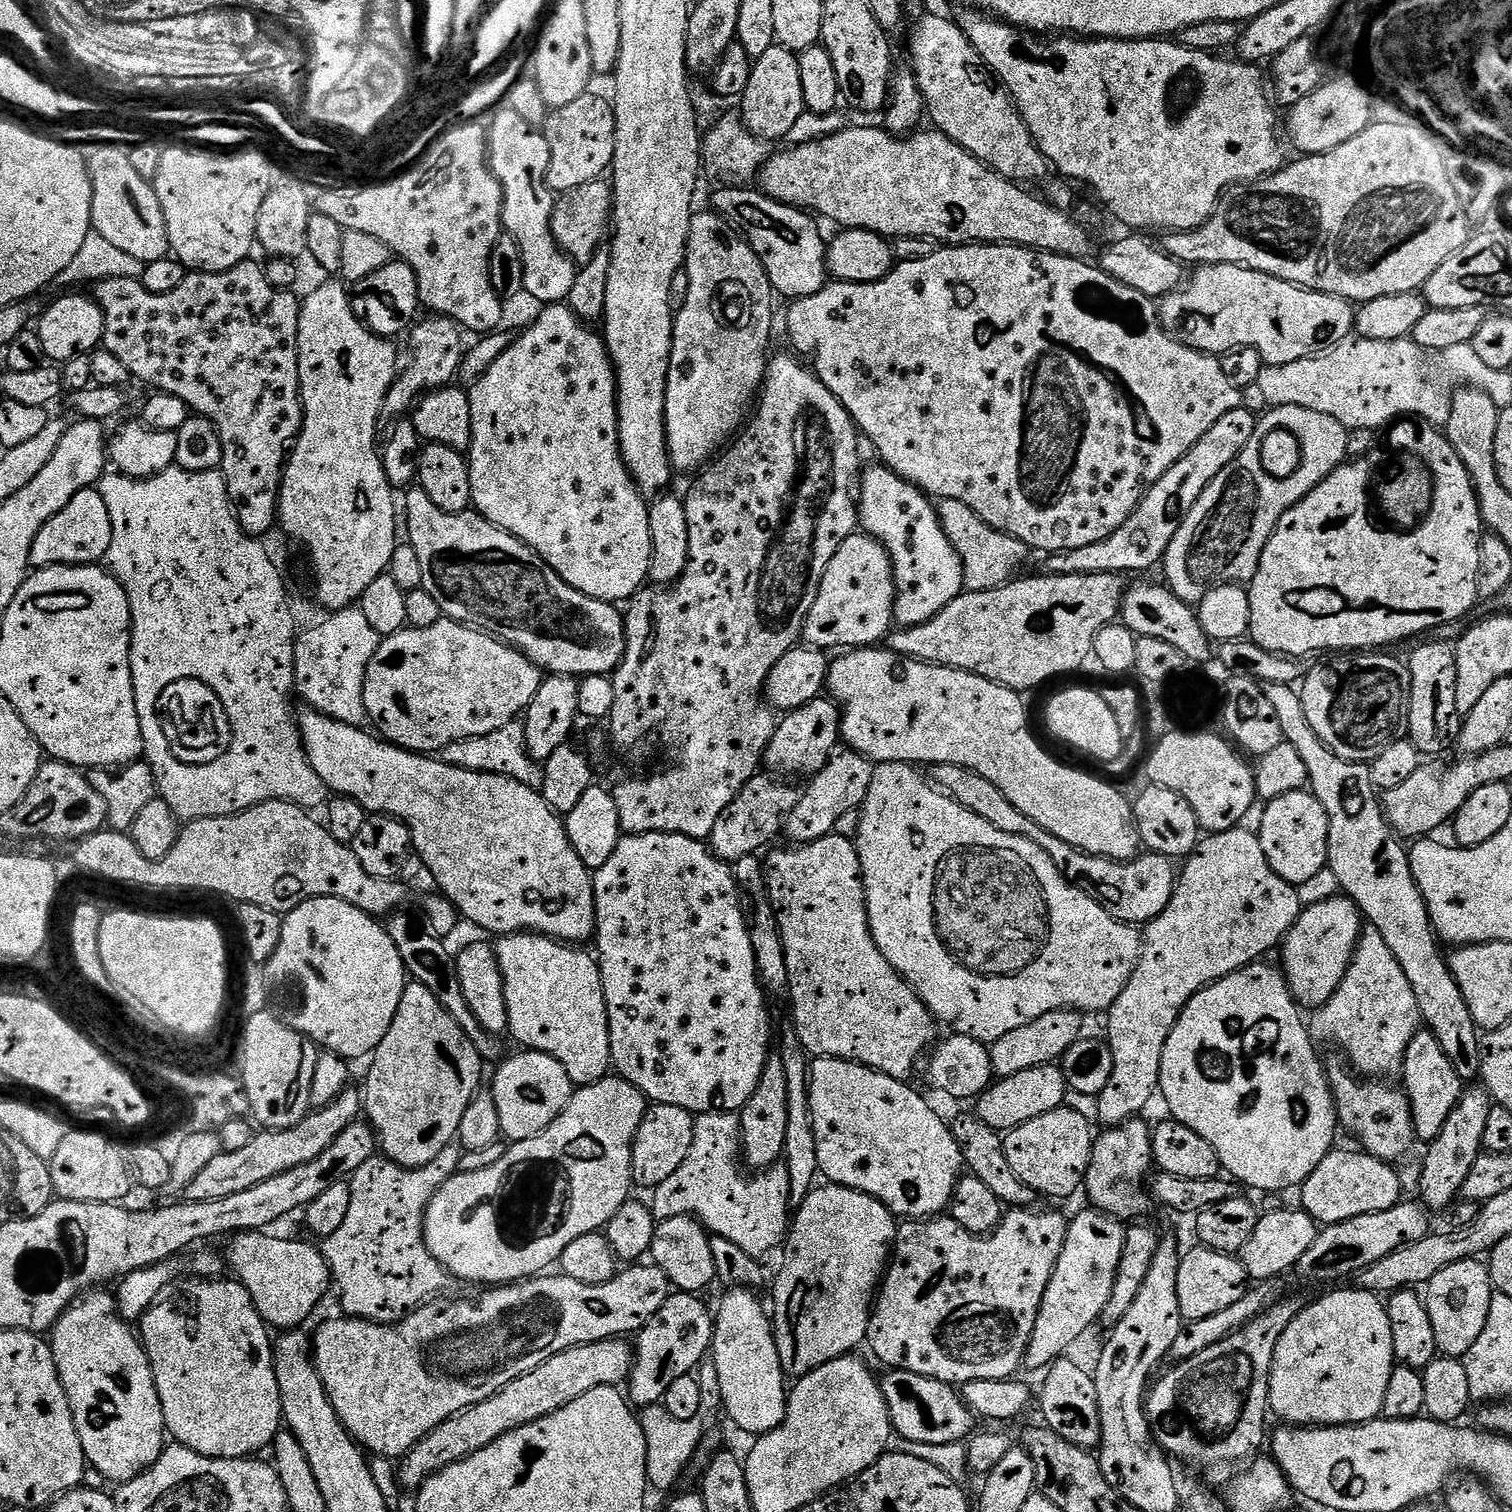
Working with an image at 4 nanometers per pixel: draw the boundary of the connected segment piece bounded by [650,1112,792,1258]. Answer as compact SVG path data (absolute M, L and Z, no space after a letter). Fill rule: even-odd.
M701 1112L695 1121L694 1140L685 1161L651 1193L653 1216L657 1221L694 1216L712 1236L726 1238L757 1258L764 1258L776 1247L777 1251L790 1227L792 1200L786 1164L777 1162L759 1174L746 1171L740 1147L740 1118L735 1112Z

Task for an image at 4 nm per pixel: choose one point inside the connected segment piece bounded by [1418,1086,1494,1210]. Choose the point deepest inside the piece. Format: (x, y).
(1445, 1167)

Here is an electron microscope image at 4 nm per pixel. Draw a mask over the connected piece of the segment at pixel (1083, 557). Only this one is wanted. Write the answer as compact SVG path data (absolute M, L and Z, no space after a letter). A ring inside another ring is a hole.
M1243 406L1230 410L1230 414L1222 414L1222 418L1218 418L1218 422L1214 422L1214 426L1210 426L1202 438L1198 438L1196 445L1177 464L1170 466L1170 470L1166 470L1158 482L1150 485L1130 518L1126 518L1126 522L1122 522L1122 526L1118 526L1110 538L1102 542L1090 542L1090 546L1082 546L1078 550L1049 555L1047 571L1054 576L1111 572L1129 574L1144 572L1155 564L1157 567L1163 561L1170 542L1174 542L1174 536L1184 525L1186 514L1190 514L1198 498L1202 498L1206 486L1210 486L1210 482L1214 482L1214 478L1218 478L1218 474L1222 474L1230 462L1238 459L1242 450L1246 450L1246 442L1254 438L1257 419L1256 414Z

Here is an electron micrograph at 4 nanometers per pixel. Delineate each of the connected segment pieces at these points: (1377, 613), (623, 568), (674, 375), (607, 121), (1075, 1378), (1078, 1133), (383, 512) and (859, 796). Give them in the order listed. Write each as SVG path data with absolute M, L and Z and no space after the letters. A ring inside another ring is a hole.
M1401 418L1387 429L1388 437L1384 440L1381 448L1376 448L1373 452L1368 452L1365 456L1349 459L1347 462L1335 468L1317 488L1312 490L1306 498L1302 498L1302 502L1298 502L1290 510L1286 510L1286 514L1282 514L1282 518L1278 522L1278 526L1274 530L1274 534L1270 538L1270 542L1266 542L1266 550L1262 550L1262 558L1258 570L1254 574L1254 578L1247 585L1246 591L1248 601L1250 602L1250 626L1248 631L1250 639L1258 646L1262 646L1266 650L1276 652L1279 656L1290 656L1297 658L1308 658L1311 652L1336 652L1332 654L1340 654L1343 648L1360 648L1356 650L1384 650L1387 644L1396 644L1399 640L1408 640L1411 636L1416 636L1419 632L1431 633L1433 630L1440 628L1443 624L1455 624L1463 621L1463 616L1471 610L1475 604L1478 604L1476 592L1476 583L1478 582L1478 566L1479 566L1479 546L1482 539L1482 533L1485 531L1485 525L1480 516L1479 499L1476 497L1475 487L1472 485L1470 474L1466 470L1461 458L1455 452L1454 446L1448 441L1445 433L1439 427L1433 426L1427 422L1417 422L1412 418Z
M567 303L549 304L543 309L537 320L529 325L513 339L512 344L497 361L484 374L475 380L471 385L468 397L470 398L470 418L472 419L472 446L466 453L468 462L468 473L470 474L470 486L472 487L472 504L475 511L481 516L485 516L494 526L498 526L502 530L506 530L514 538L518 538L528 548L534 549L537 554L550 565L562 578L562 582L566 582L570 586L574 586L574 590L578 590L582 594L586 594L595 600L604 600L607 604L619 605L621 602L627 602L645 587L648 580L648 571L650 570L650 558L652 557L652 539L650 538L650 518L648 510L649 501L640 495L640 491L636 489L636 484L632 480L632 476L628 473L628 467L624 465L624 459L620 453L620 434L618 432L618 410L616 409L616 370L612 366L612 359L608 356L608 347L604 344L601 333L599 331L591 332L589 325L585 321L579 320L576 315L568 309Z
M697 211L690 222L683 266L689 278L689 289L685 305L675 313L672 321L672 353L666 382L664 425L668 435L668 456L677 473L695 473L703 469L721 451L720 443L745 423L744 411L751 400L753 403L757 399L770 359L768 343L772 340L774 299L770 278L758 254L754 254L743 235L716 211L707 211Z
M589 90L582 98L574 98L567 106L553 108L548 113L547 120L542 125L546 142L550 146L550 170L548 184L553 193L563 194L574 190L574 186L586 186L586 182L601 179L611 169L614 158L614 134L616 133L616 109L613 101L604 96L595 96L595 91Z
M1069 1358L1053 1362L1047 1369L1044 1389L1038 1392L1038 1408L1044 1415L1043 1423L1054 1434L1066 1438L1066 1442L1084 1449L1096 1450L1100 1447L1100 1410L1096 1378L1080 1364Z
M1055 1108L1050 1110L1050 1114L1038 1114L1038 1118L1022 1122L1022 1126L1013 1128L1004 1136L1006 1158L1014 1174L1018 1174L1018 1178L1022 1178L1022 1182L1041 1197L1053 1196L1056 1200L1064 1200L1079 1188L1081 1191L1085 1183L1094 1143L1092 1128L1090 1121L1072 1108Z
M337 282L338 284L324 284L321 288L316 288L308 297L303 297L301 306L300 306L300 317L298 318L298 378L300 379L300 403L304 405L304 427L300 429L300 435L296 437L287 457L286 463L284 465L284 477L280 480L280 502L278 505L278 524L282 529L284 527L284 532L292 540L297 540L298 543L304 547L304 552L308 555L308 560L312 563L312 580L316 583L316 596L315 599L318 601L318 604L321 609L324 610L335 610L337 608L350 608L353 607L359 601L359 598L362 594L366 594L366 586L370 586L370 582L374 582L374 578L385 575L388 572L388 564L392 561L392 555L396 549L398 543L398 537L396 537L396 521L398 521L398 515L394 510L394 502L397 497L394 495L394 489L392 483L386 478L386 470L384 469L383 462L380 461L381 449L378 447L378 440L376 444L376 424L381 423L380 411L384 405L384 399L386 398L386 390L390 390L390 386L393 382L396 381L398 375L398 364L396 368L396 348L391 339L375 336L365 326L362 321L360 321L357 316L354 314L352 309L352 301L350 299L350 292L343 283Z
M837 750L822 766L822 770L807 781L808 789L800 792L800 800L788 819L783 821L782 828L793 845L809 844L835 833L838 818L842 814L857 811L868 799L870 782L872 781L873 761L867 760L862 754L851 750Z

